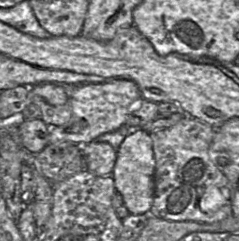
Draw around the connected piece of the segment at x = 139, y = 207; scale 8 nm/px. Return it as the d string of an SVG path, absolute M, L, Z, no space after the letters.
M142 129L130 133L117 150L117 158L112 172L116 191L123 196L130 214L146 214L154 201L155 158L153 143L148 132Z

